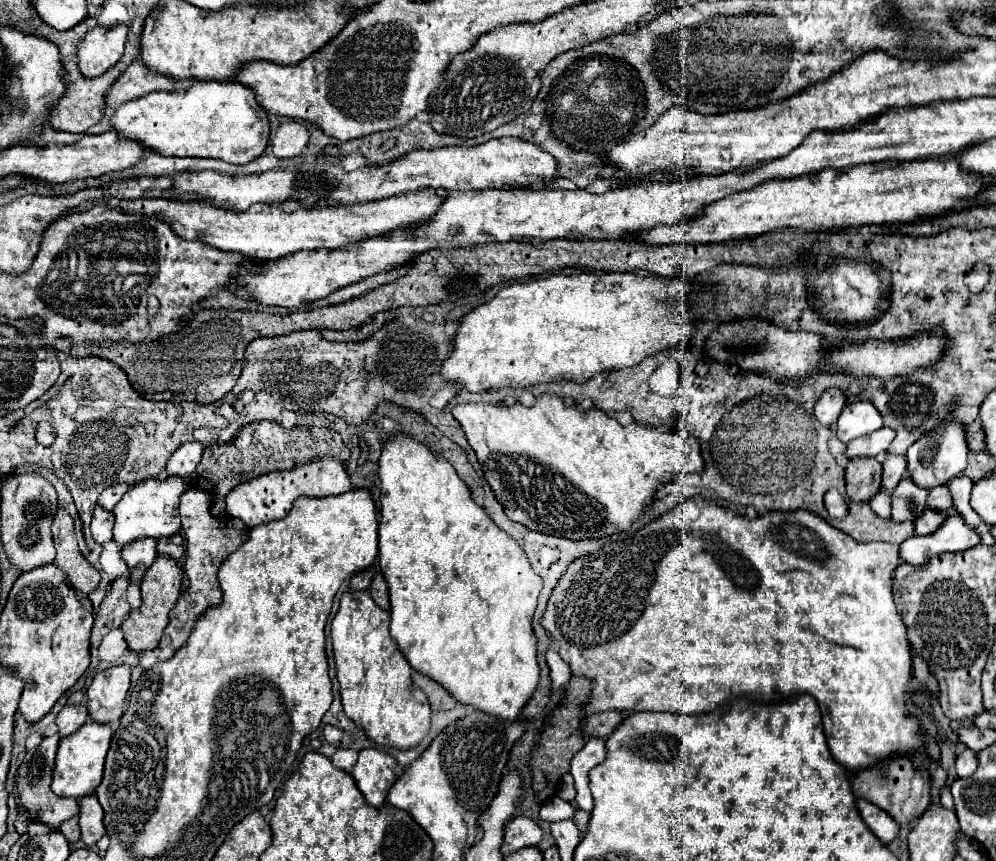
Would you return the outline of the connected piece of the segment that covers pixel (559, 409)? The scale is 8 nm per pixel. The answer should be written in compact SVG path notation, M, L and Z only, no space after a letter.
M540 394L536 398L536 402L532 406L524 406L520 402L512 404L512 406L506 406L506 404L476 404L476 402L466 402L466 404L456 404L452 408L452 416L458 420L458 424L462 426L464 430L464 436L468 440L468 444L472 446L472 450L476 452L476 458L478 462L482 464L482 470L484 470L484 478L486 482L490 484L496 500L504 506L504 512L506 516L512 520L512 522L518 522L518 524L524 524L526 528L530 530L536 530L536 532L542 532L542 534L554 534L554 536L562 536L562 538L568 538L568 540L586 540L586 538L604 538L608 534L614 534L614 532L624 532L628 530L628 526L642 514L642 510L652 502L656 490L660 484L664 482L670 482L676 474L680 472L700 472L704 468L704 460L700 456L700 442L696 436L692 434L684 434L684 430L670 430L670 432L658 432L656 428L652 426L642 426L642 424L628 424L628 426L622 426L614 416L598 410L598 408L590 408L590 410L578 410L576 406L566 406L564 400L556 394Z

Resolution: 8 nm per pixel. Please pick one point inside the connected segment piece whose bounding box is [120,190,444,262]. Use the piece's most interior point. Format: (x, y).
(266, 232)

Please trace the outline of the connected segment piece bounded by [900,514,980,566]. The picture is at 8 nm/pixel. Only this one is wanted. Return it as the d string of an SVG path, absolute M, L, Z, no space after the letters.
M950 514L944 524L926 536L912 536L900 544L900 556L908 564L924 564L940 552L964 552L980 544L980 534L966 524L962 514Z

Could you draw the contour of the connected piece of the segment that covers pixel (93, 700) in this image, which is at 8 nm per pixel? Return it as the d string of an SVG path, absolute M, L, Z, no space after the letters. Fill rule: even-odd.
M114 666L98 672L86 692L86 708L94 722L116 722L122 718L130 688L130 666Z

